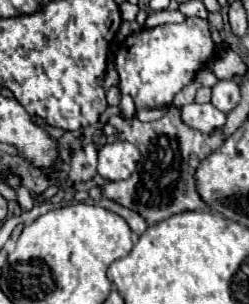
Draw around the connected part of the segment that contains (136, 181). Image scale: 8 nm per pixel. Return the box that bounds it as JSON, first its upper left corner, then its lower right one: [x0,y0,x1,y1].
[101,106,223,224]

